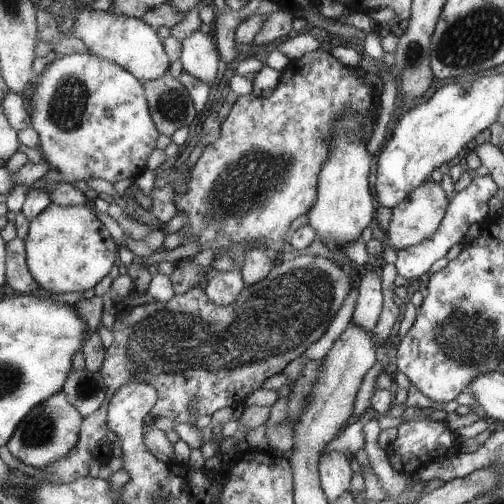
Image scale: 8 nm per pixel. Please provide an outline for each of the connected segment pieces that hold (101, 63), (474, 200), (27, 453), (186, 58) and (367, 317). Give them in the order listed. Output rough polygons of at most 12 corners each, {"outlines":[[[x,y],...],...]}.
{"outlines":[[[88,52],[33,74],[31,127],[56,184],[136,180],[160,136],[144,86]],[[474,177],[426,240],[397,251],[397,274],[427,277],[430,266],[488,215],[496,181]],[[64,391],[28,415],[7,444],[44,468],[79,442],[84,417]],[[212,34],[182,40],[183,70],[210,84],[220,59]],[[379,269],[360,278],[351,321],[375,336],[382,312]]]}

